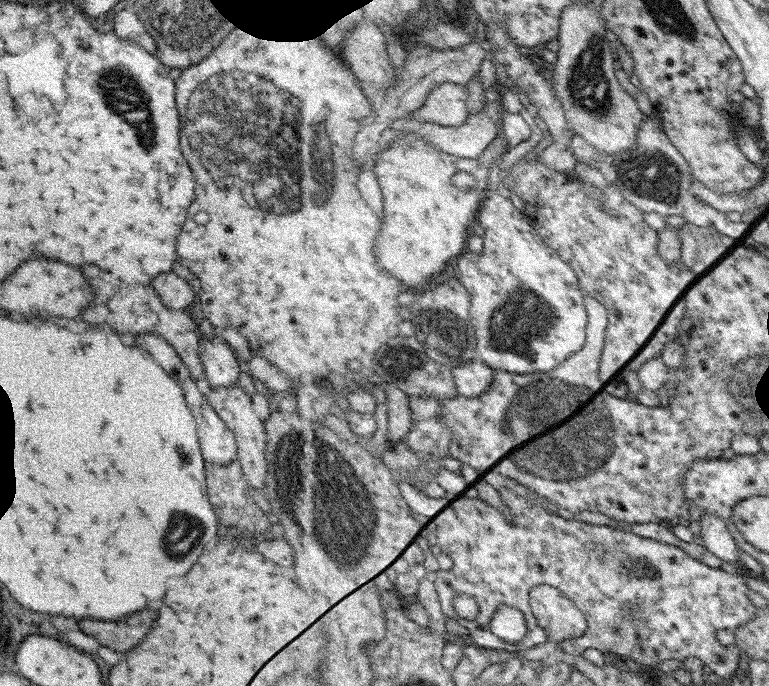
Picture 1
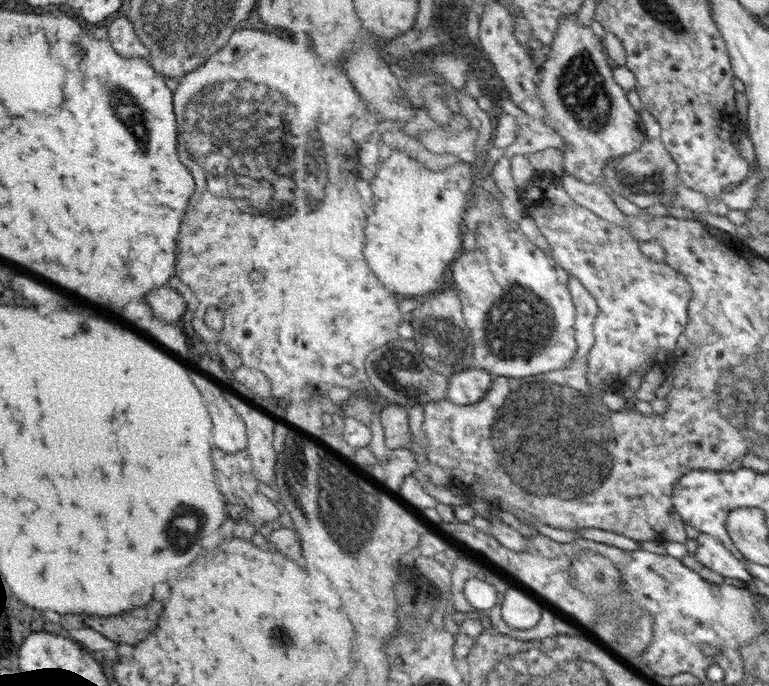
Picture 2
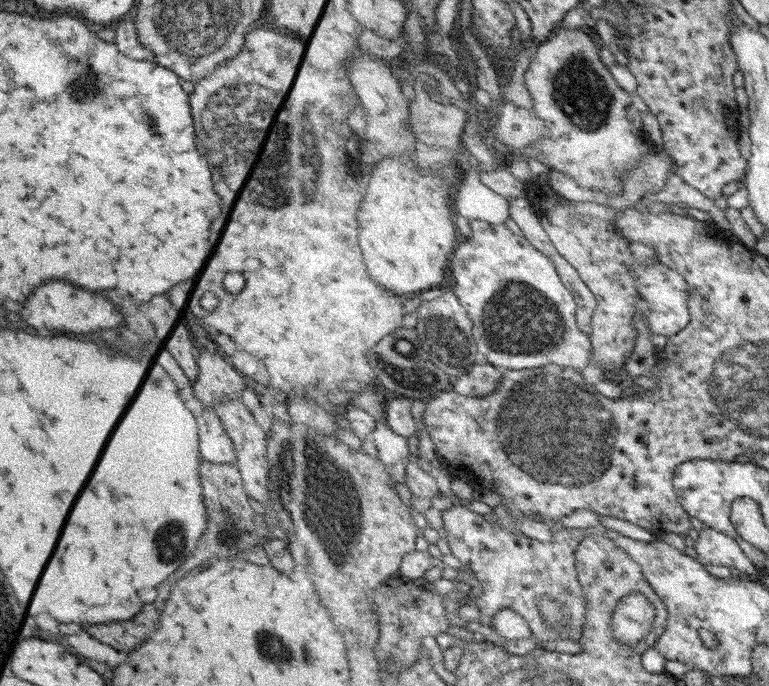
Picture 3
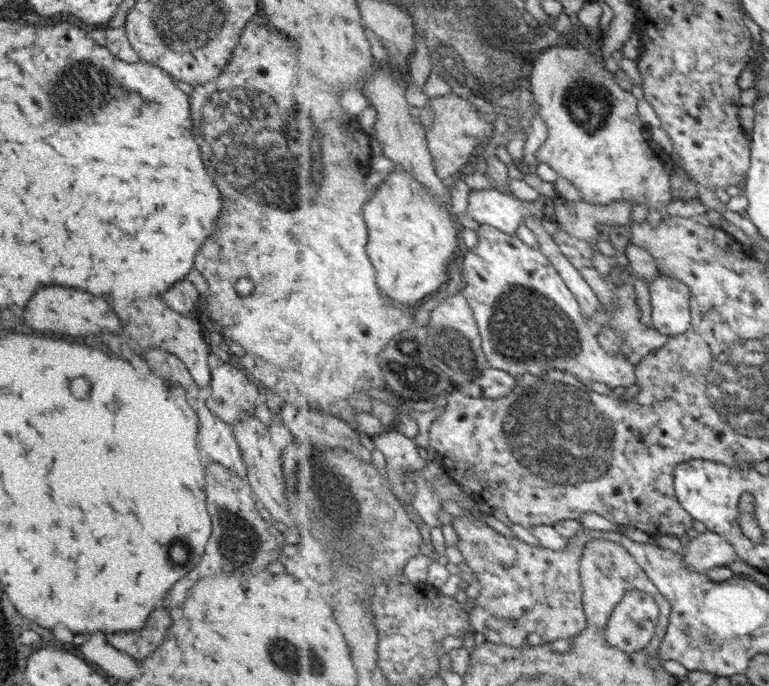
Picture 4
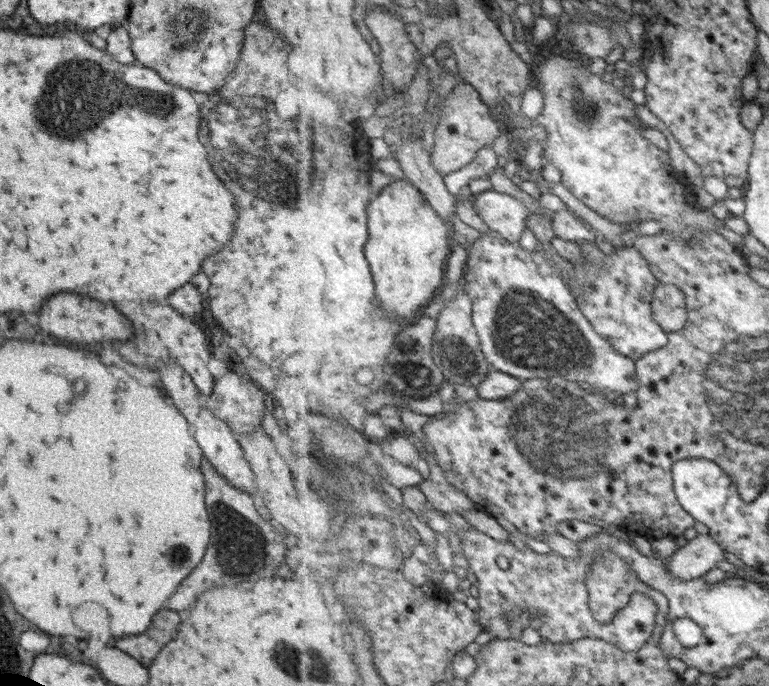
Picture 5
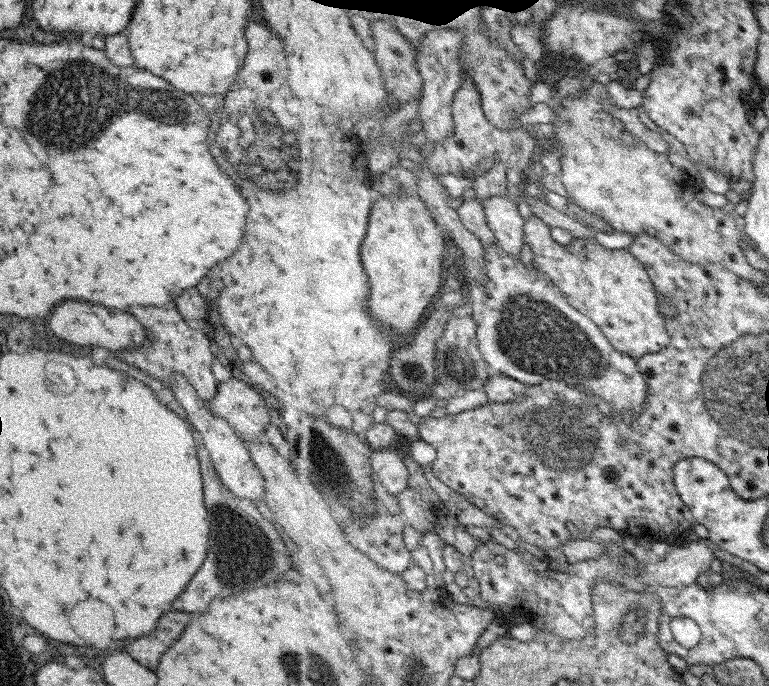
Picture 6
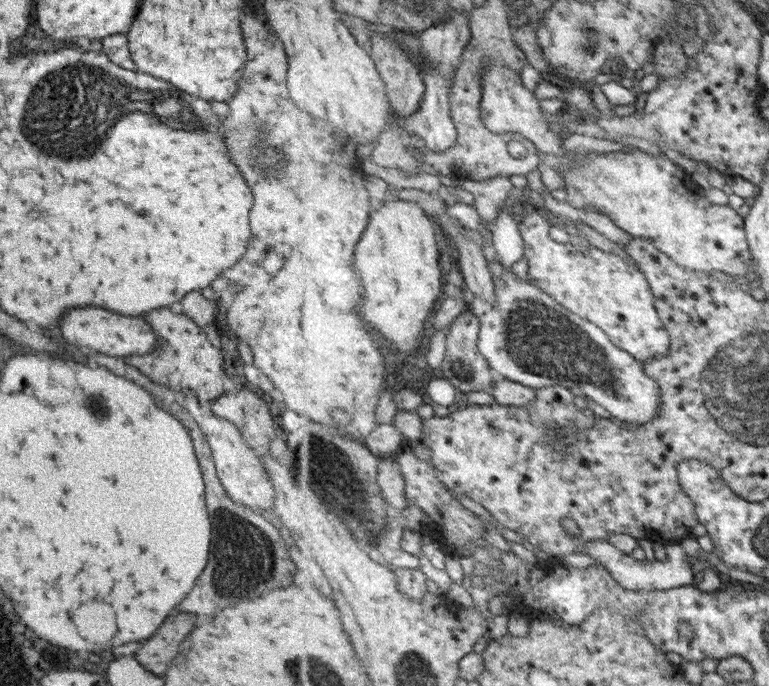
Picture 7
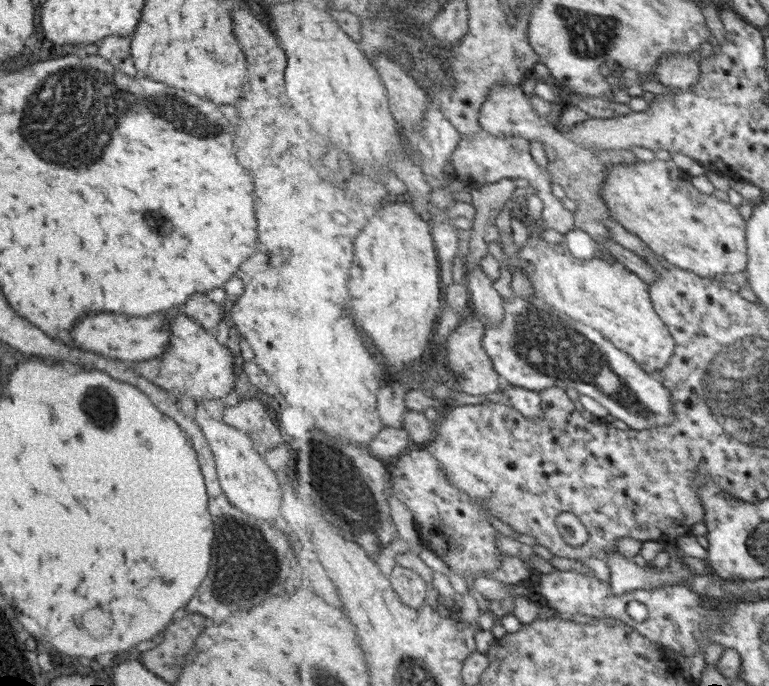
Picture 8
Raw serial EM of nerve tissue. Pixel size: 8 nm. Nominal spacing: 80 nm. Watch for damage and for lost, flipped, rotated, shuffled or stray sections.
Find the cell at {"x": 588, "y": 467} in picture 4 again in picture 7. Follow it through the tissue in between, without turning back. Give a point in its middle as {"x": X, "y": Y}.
{"x": 762, "y": 390}

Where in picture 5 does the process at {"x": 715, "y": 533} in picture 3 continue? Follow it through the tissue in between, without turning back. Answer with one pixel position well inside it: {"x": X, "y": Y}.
{"x": 697, "y": 558}

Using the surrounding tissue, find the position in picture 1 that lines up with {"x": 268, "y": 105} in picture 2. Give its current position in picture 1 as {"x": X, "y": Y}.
{"x": 274, "y": 101}

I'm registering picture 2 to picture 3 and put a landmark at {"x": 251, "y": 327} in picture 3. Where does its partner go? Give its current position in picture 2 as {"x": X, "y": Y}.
{"x": 254, "y": 341}

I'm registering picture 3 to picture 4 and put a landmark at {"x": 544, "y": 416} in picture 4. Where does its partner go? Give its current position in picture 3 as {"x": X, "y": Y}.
{"x": 541, "y": 415}

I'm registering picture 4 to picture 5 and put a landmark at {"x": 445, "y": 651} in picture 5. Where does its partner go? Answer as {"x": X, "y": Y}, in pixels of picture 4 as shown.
{"x": 445, "y": 651}

